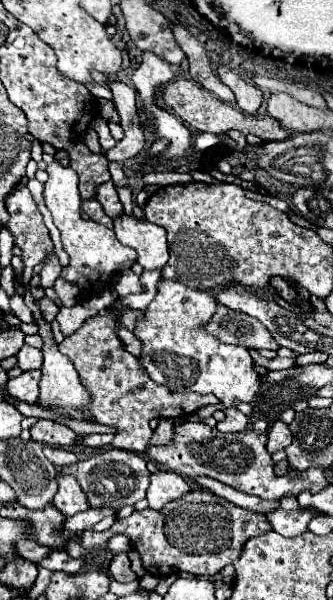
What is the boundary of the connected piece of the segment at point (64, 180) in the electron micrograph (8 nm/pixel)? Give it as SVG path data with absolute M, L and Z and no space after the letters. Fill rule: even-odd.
M52 162L46 166L48 182L44 184L44 202L50 210L56 228L60 230L62 246L70 256L68 268L62 270L62 276L68 282L76 282L84 288L96 288L104 284L112 284L114 278L120 274L122 264L126 260L136 260L136 250L120 244L112 230L108 230L102 224L96 224L94 220L84 220L80 214L80 194L78 194L78 178L72 168L60 166L60 162Z

